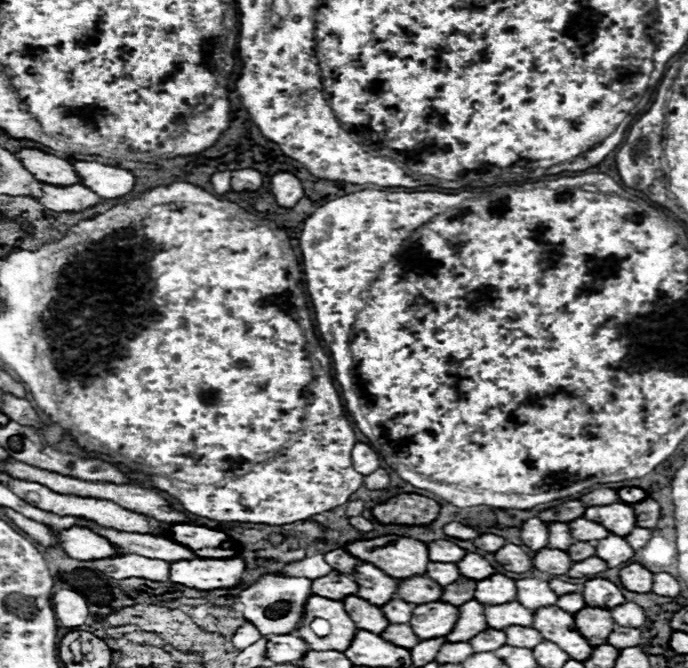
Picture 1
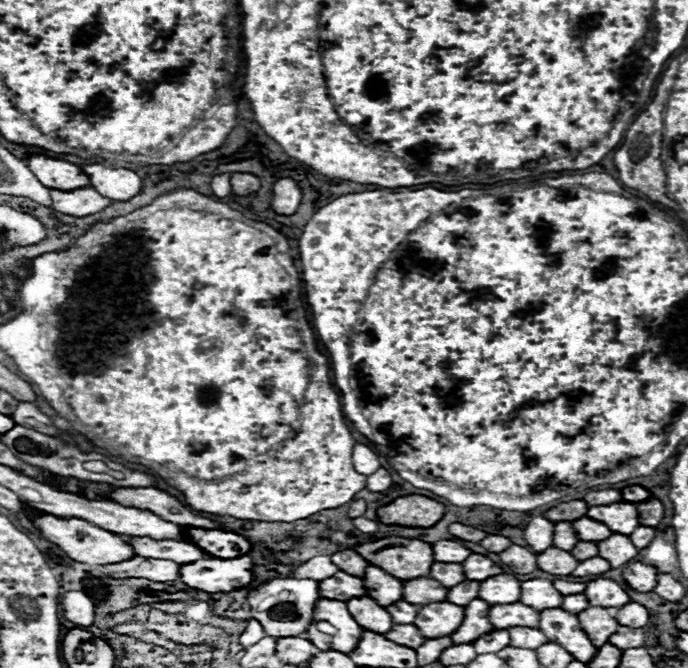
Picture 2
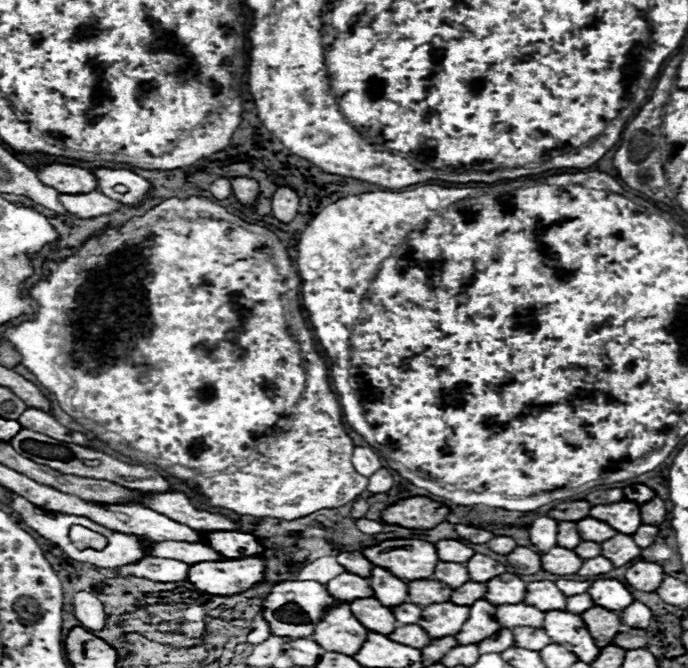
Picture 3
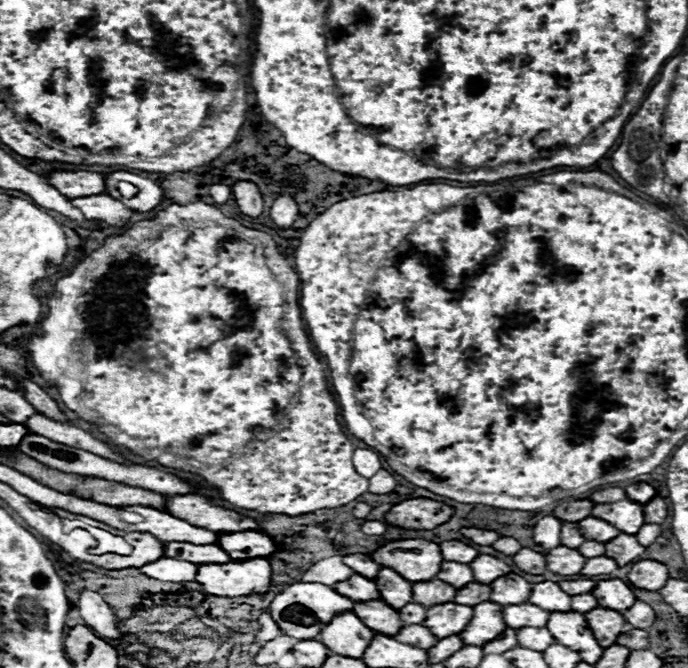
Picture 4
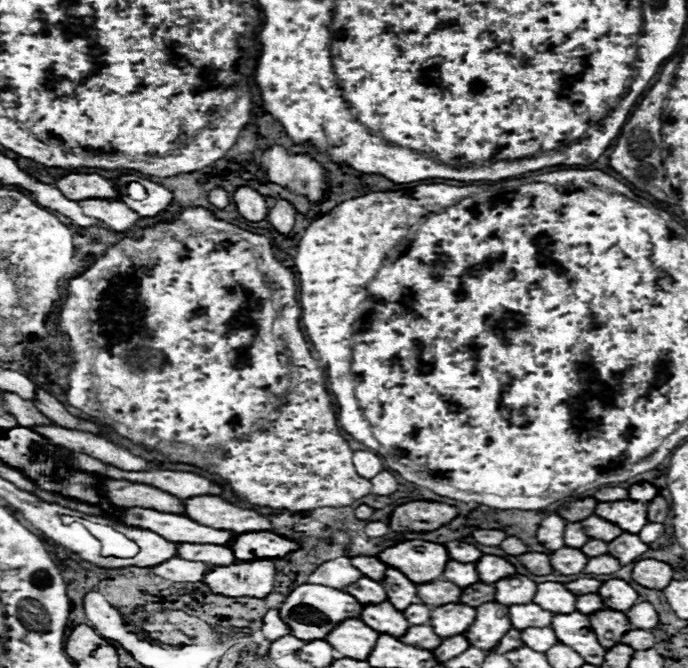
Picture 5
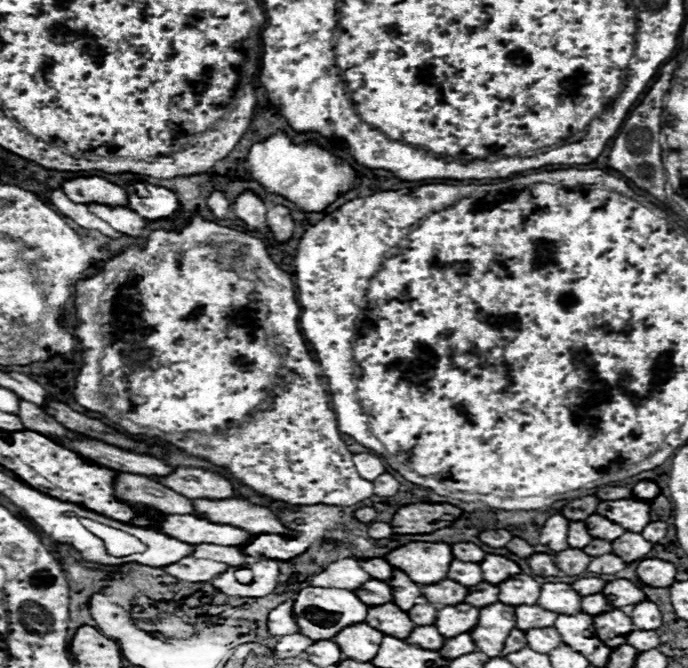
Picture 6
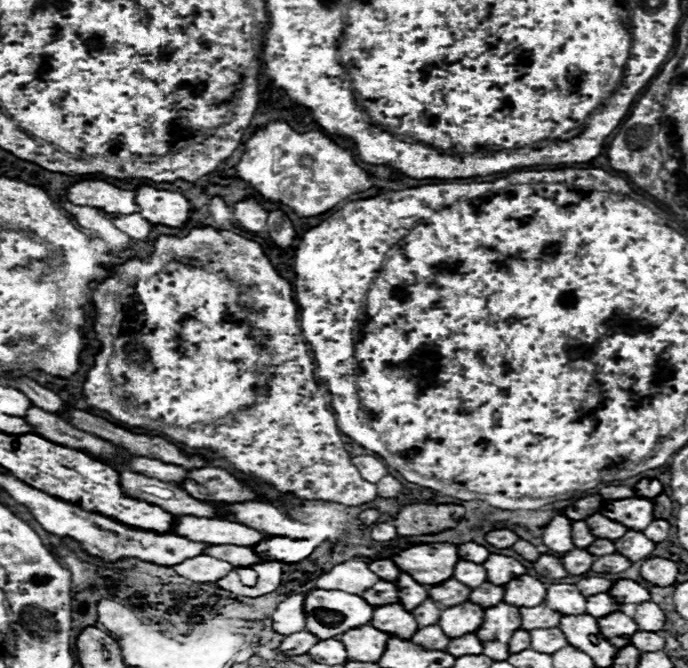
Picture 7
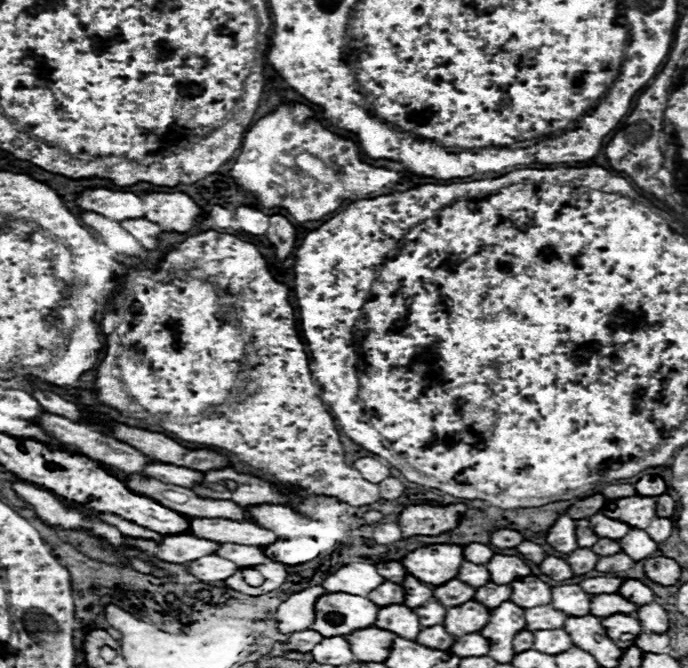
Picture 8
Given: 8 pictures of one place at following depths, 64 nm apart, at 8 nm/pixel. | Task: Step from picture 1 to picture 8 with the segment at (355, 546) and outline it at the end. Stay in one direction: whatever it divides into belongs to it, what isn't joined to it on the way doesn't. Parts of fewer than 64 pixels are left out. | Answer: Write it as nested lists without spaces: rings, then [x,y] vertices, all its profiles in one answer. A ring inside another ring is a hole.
[[[430,544],[430,546],[418,548],[410,554],[406,554],[402,564],[420,582],[440,586],[440,584],[446,584],[448,580],[458,576],[458,570],[460,570],[462,562],[452,564],[456,560],[464,562],[462,546],[456,546],[456,544]]]

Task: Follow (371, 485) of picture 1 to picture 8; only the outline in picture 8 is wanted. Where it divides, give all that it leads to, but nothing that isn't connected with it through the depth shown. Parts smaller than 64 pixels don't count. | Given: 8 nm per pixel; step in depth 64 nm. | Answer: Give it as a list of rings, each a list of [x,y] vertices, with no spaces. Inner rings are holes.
[[[388,478],[388,480],[380,482],[378,486],[380,486],[380,496],[384,500],[394,500],[394,498],[402,496],[402,492],[404,492],[404,484],[396,478]]]

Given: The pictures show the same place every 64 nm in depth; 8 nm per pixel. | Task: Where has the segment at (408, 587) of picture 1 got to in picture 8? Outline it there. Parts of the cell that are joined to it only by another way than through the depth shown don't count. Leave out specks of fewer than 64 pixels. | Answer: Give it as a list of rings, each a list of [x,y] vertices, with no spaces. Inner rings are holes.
[[[450,580],[448,584],[442,584],[440,588],[434,588],[434,596],[436,596],[436,600],[442,602],[446,608],[450,608],[450,606],[460,606],[460,604],[472,600],[472,598],[466,598],[466,596],[462,594],[462,586],[464,586],[464,582],[460,584],[460,580]]]

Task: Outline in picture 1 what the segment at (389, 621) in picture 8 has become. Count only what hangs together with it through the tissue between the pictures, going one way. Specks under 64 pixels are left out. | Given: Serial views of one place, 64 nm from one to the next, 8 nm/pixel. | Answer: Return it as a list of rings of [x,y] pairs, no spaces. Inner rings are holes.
[[[348,596],[344,598],[344,608],[348,608],[348,614],[352,616],[352,620],[356,620],[358,628],[368,628],[370,632],[384,632],[384,628],[388,628],[388,618],[384,616],[384,612],[380,608],[376,608],[376,604],[370,604],[364,598],[358,596]]]

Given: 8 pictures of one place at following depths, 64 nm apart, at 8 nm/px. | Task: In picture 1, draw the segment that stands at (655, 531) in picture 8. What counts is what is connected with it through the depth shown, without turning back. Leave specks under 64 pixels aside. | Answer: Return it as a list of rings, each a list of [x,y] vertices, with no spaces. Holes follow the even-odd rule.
[[[636,526],[632,530],[632,536],[626,536],[628,544],[632,544],[632,548],[636,548],[636,550],[644,548],[650,538],[652,538],[652,530],[650,528],[640,528],[640,526]]]

